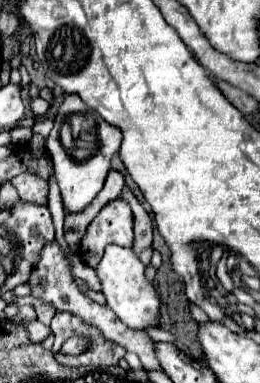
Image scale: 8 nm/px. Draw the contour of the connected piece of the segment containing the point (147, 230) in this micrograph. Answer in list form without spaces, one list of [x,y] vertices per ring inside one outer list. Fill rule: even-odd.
[[[125,190],[125,192],[121,194],[121,198],[125,198],[125,200],[131,204],[131,210],[133,210],[133,216],[135,216],[133,252],[135,252],[135,254],[141,254],[143,250],[151,248],[151,242],[153,242],[153,224],[151,224],[151,218],[149,218],[147,210],[137,202],[137,198],[133,196],[131,190]]]

